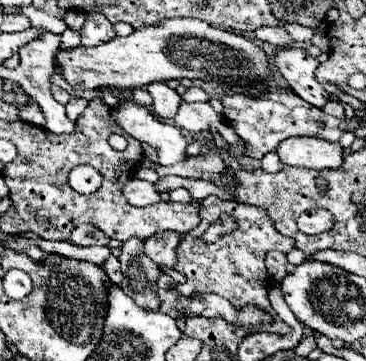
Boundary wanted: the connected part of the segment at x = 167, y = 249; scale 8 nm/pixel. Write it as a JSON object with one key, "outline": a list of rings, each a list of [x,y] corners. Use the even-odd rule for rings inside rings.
{"outline":[[[170,232],[166,240],[158,240],[156,236],[152,236],[152,238],[148,238],[148,240],[144,242],[144,254],[146,254],[160,270],[164,270],[164,268],[174,268],[174,264],[176,264],[176,252],[174,252],[174,250],[176,250],[178,240],[180,240],[180,234],[176,234],[176,232]]]}

